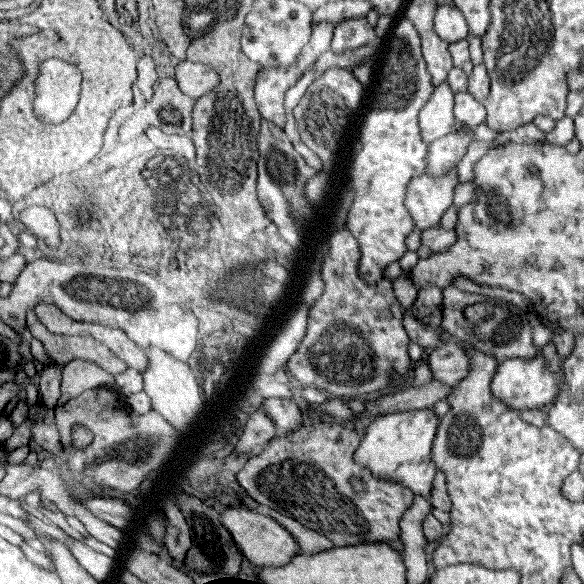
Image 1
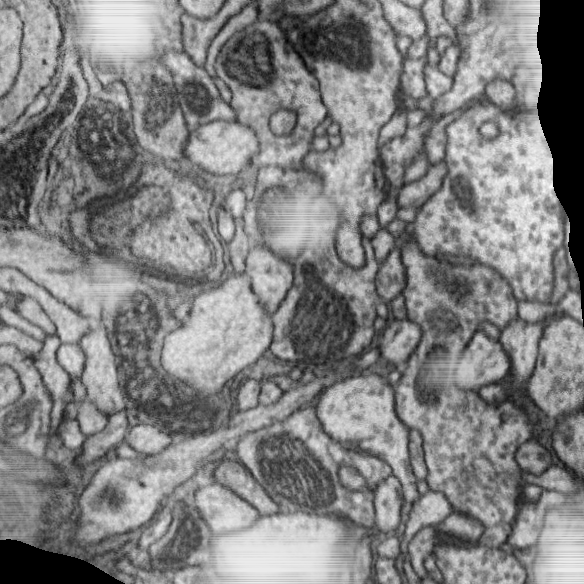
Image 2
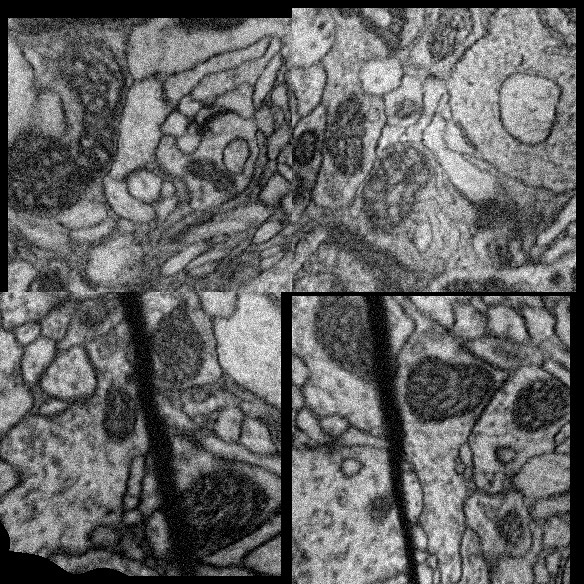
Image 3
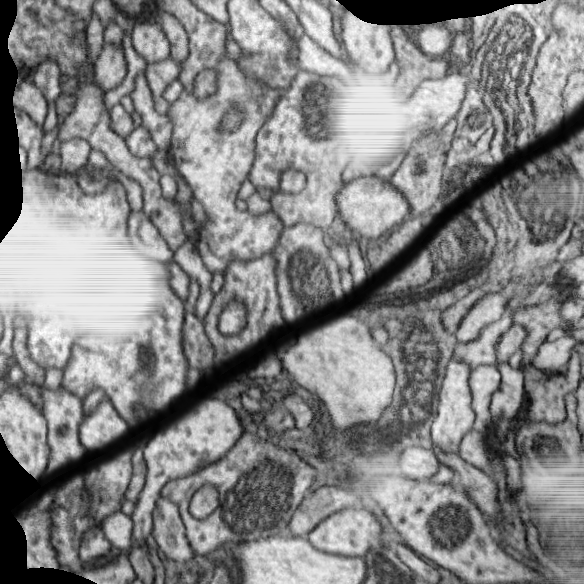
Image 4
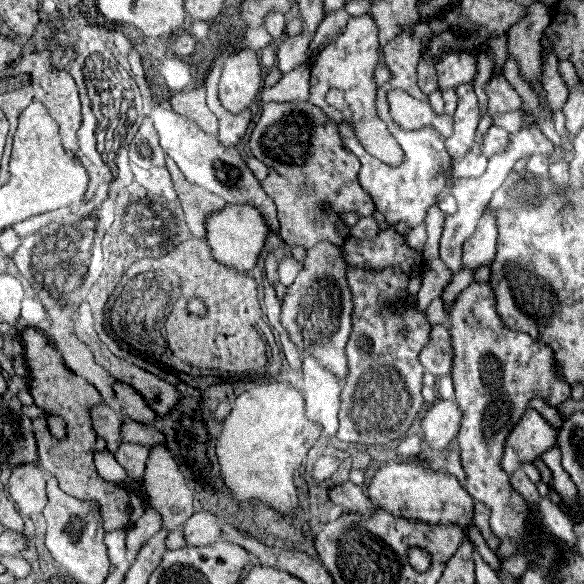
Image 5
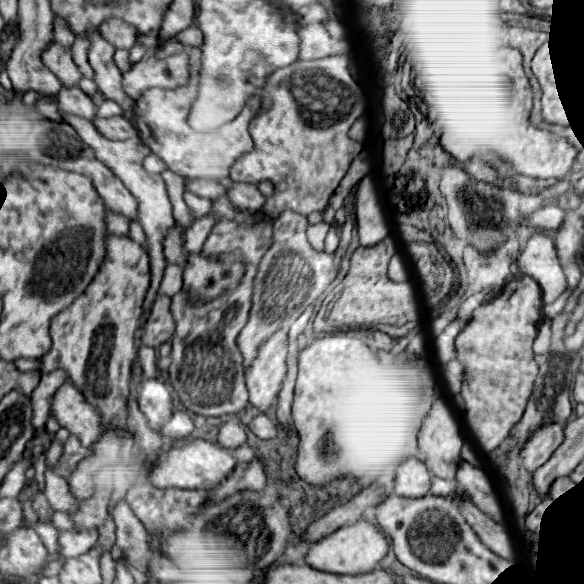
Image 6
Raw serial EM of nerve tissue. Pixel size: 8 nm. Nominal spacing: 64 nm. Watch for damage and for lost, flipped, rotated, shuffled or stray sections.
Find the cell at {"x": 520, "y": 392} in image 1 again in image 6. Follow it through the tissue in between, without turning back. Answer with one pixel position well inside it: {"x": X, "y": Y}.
{"x": 68, "y": 405}

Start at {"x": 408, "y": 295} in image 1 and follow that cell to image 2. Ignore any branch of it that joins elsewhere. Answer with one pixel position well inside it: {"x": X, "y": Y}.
{"x": 382, "y": 244}

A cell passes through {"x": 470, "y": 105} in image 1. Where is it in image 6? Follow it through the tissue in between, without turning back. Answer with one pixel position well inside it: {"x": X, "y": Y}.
{"x": 122, "y": 128}

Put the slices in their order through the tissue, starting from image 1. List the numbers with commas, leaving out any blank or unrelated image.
1, 3, 2, 4, 5, 6

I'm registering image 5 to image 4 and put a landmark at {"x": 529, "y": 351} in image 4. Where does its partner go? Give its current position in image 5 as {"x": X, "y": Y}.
{"x": 83, "y": 427}

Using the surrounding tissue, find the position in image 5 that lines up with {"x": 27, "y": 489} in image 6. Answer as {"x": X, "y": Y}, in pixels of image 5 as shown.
{"x": 562, "y": 522}

